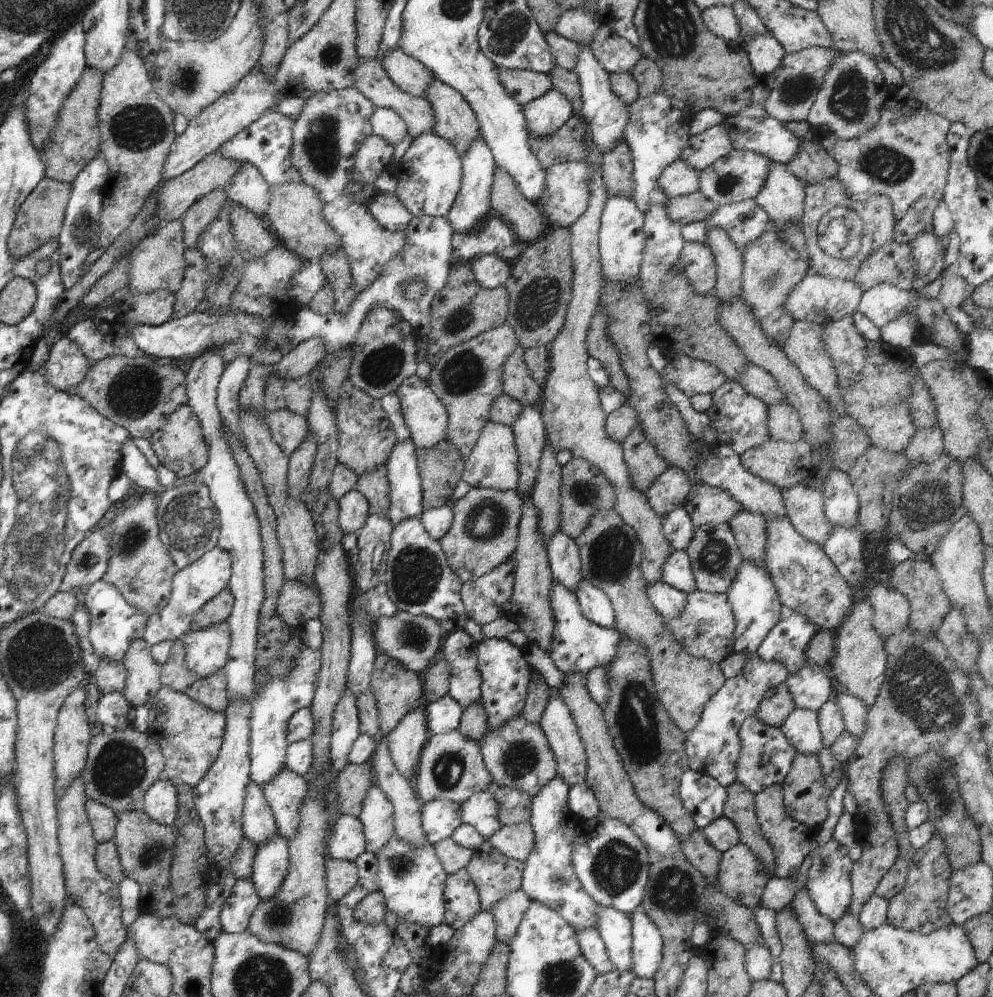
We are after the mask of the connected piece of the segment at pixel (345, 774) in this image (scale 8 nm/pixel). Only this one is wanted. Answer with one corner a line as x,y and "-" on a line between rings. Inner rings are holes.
371,761
361,765
349,762
336,773
335,787
340,814
359,816
364,797
375,784
374,778

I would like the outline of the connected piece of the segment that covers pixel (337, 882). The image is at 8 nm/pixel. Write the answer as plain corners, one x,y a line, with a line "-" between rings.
326,856
325,881
331,902
337,903
346,896
355,887
358,877
355,862

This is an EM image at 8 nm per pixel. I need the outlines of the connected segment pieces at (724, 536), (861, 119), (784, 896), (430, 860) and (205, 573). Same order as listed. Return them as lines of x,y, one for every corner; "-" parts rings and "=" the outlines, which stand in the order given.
722,522
696,527
685,552
688,554
692,576
698,591
728,592
728,588
736,576
736,570
738,570
736,566
740,566
740,562
743,560
728,523
=
858,51
839,52
819,87
807,122
816,128
826,129
838,140
851,140
864,134
868,128
876,126
880,118
879,107
888,96
882,72
876,66
874,59
=
810,857
802,862
798,874
792,876
792,878
778,878
773,875
762,890
760,908
778,911
790,905
790,902
796,896
796,890
805,887
808,870
810,870
=
395,834
375,857
378,890
385,896
387,910
394,912
401,921
416,923
428,930
444,922
443,894
448,874
433,845
426,842
424,846
416,847
400,840
=
216,546
205,552
198,560
185,566
173,576
172,590
167,605
159,613
149,616
143,639
149,646
156,646
161,642
173,642
182,638
191,630
190,625
194,614
209,600
218,596
226,586
229,586
231,577
231,558
226,550

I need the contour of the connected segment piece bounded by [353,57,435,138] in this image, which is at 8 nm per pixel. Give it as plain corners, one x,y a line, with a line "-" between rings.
359,57
359,63
356,67
353,81
353,86
366,98
369,98
375,107
388,107
395,110
400,115
400,118
405,120
408,135
412,138
416,138
424,133
433,132
435,127
435,114
429,100
410,96
410,94
398,88
377,59
370,60

